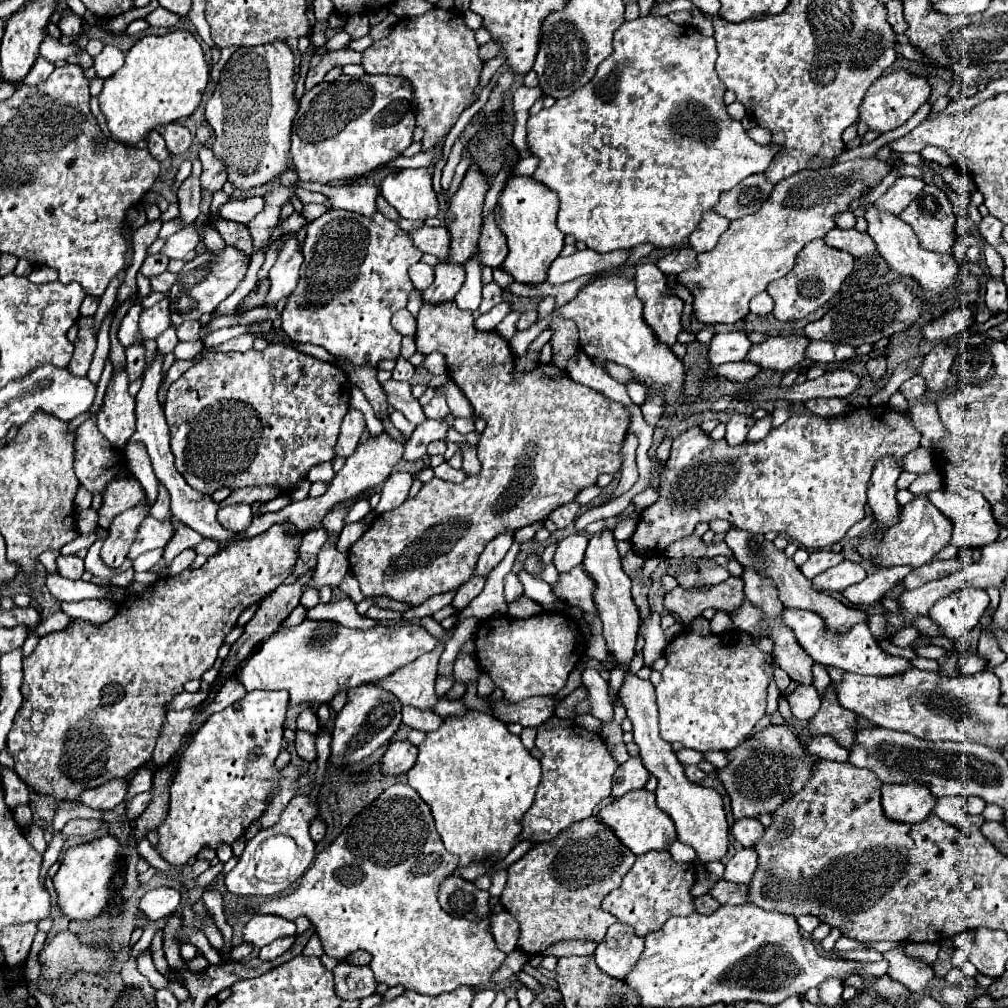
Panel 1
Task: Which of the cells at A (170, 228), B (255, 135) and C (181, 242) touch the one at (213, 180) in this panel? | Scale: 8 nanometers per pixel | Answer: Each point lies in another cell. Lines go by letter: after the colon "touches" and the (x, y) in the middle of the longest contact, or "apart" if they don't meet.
A: apart
B: touches (221, 161)
C: apart

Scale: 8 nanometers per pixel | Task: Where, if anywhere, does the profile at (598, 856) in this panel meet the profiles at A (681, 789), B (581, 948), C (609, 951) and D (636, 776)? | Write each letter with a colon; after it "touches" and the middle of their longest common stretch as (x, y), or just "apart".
A: apart
B: touches (568, 939)
C: touches (606, 932)
D: apart

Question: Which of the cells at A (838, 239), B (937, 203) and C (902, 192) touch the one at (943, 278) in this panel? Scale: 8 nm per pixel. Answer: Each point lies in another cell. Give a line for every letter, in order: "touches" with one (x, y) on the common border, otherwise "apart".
A: touches (872, 240)
B: touches (919, 240)
C: touches (886, 210)

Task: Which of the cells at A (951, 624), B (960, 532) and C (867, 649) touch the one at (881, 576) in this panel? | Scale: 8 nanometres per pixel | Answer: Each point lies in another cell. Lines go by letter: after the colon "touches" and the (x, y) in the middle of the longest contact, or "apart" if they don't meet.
A: apart
B: apart
C: apart

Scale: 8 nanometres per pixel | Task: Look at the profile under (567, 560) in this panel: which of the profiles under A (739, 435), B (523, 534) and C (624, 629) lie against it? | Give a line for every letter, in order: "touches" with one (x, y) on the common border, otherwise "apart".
A: apart
B: apart
C: touches (585, 550)

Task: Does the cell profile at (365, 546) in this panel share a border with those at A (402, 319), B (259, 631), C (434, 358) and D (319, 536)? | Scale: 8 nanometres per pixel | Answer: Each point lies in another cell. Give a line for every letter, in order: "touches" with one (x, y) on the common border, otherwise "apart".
A: touches (415, 327)
B: apart
C: touches (444, 358)
D: apart

